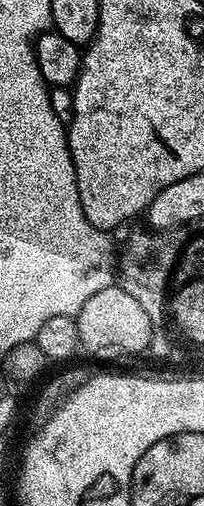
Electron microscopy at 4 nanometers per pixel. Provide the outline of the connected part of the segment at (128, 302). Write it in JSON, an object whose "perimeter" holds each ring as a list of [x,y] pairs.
{"perimeter":[[[113,286],[106,290],[98,290],[94,298],[82,306],[82,310],[75,313],[78,326],[78,338],[81,349],[86,353],[97,352],[100,356],[128,356],[135,358],[139,349],[145,349],[144,343],[148,334],[154,329],[154,322],[146,310],[133,295],[126,294],[126,290]]]}

